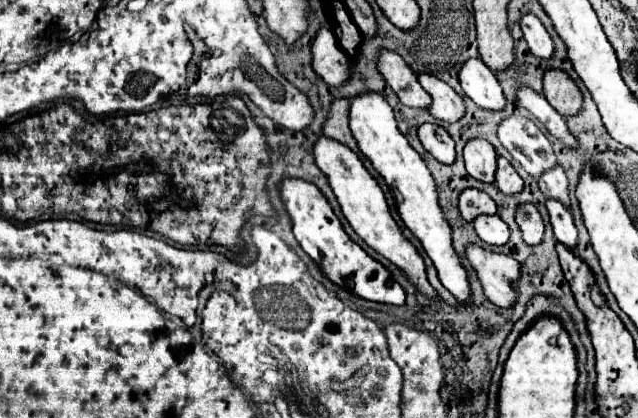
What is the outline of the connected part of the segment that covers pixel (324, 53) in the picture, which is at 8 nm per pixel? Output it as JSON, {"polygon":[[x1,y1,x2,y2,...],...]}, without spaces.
{"polygon":[[322,28,312,44,312,66,314,72,328,84,328,86,342,86,344,80,350,76,350,56,340,48,336,36,330,28]]}

